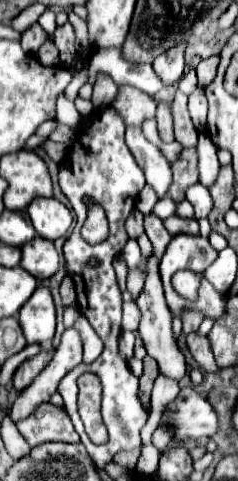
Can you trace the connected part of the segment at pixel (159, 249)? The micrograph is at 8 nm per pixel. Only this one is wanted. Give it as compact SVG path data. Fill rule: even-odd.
M146 213L146 215L144 215L144 231L146 231L146 235L148 235L150 241L152 241L154 253L160 257L160 255L164 253L166 245L168 245L170 239L172 239L172 237L168 235L168 231L164 229L162 219L158 219L154 213Z

